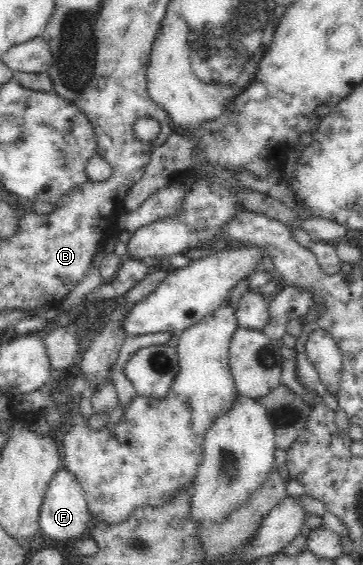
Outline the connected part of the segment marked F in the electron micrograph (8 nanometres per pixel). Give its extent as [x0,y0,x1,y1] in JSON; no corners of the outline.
[39,467,92,541]

